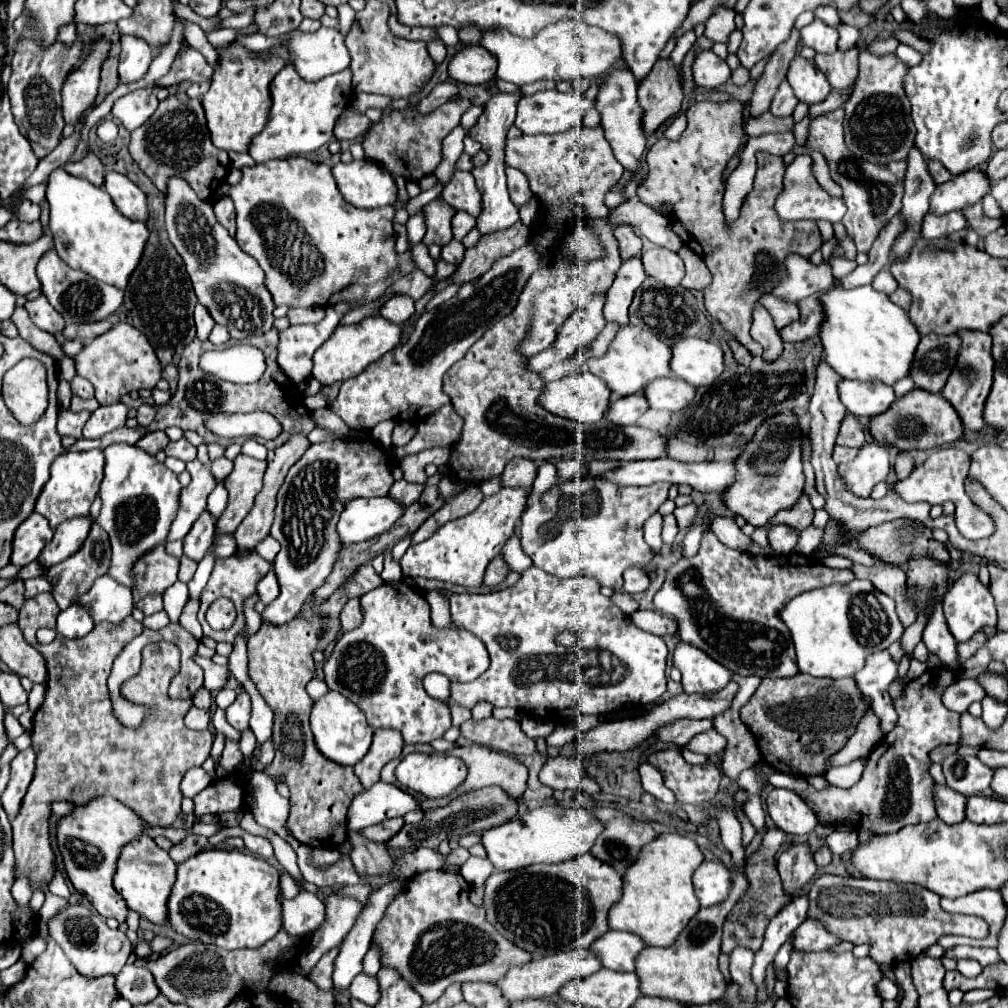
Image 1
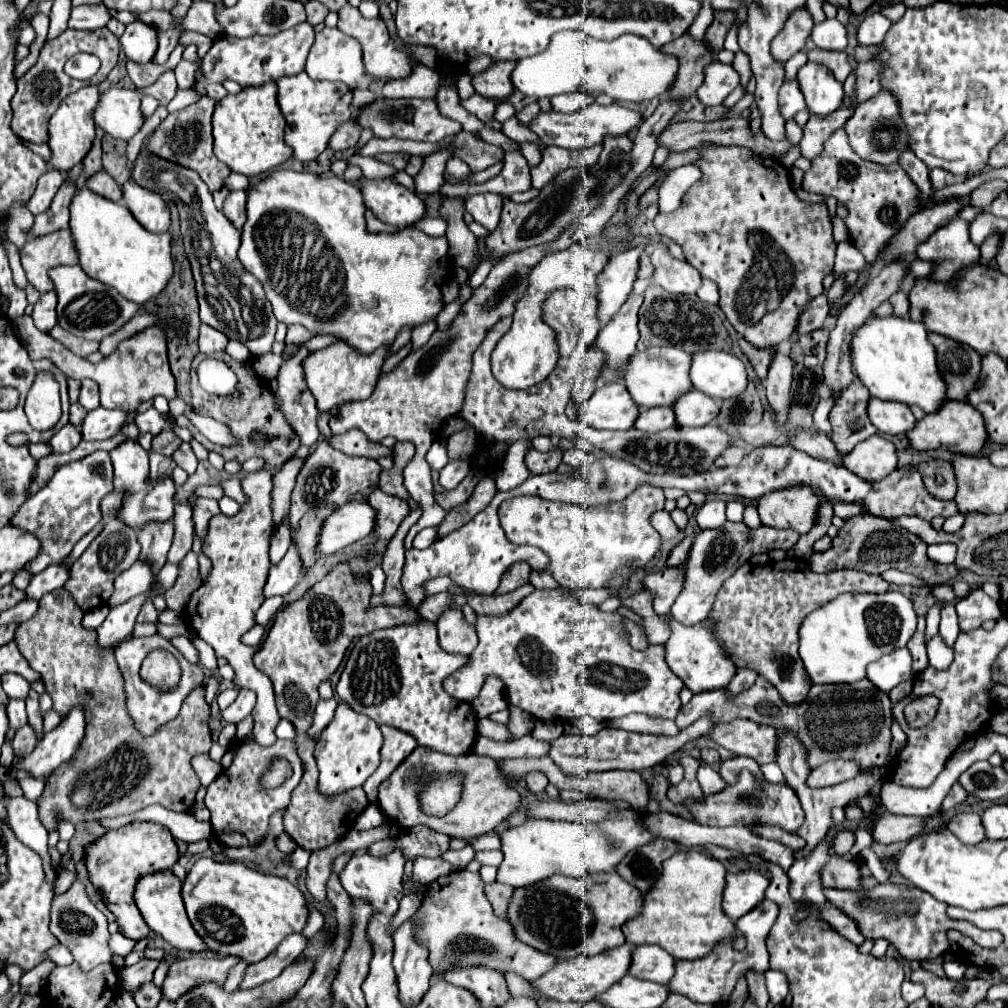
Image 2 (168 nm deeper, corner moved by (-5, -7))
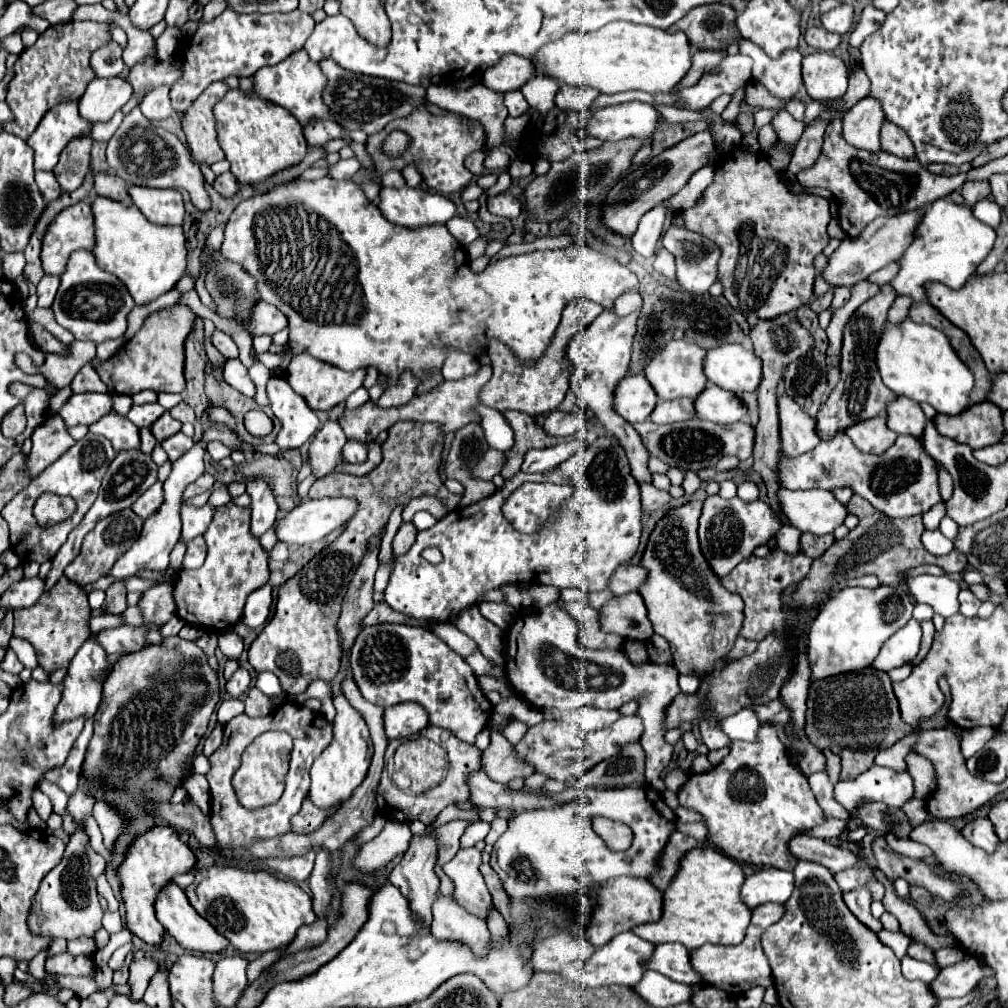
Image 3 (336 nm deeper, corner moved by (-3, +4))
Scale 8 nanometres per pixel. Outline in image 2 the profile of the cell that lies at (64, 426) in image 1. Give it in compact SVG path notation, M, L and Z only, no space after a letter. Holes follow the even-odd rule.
M67 423L67 425L65 425L65 427L63 427L63 429L49 441L49 445L53 447L55 453L65 453L65 451L75 449L75 447L79 445L81 439L83 439L83 437L81 437L79 427Z

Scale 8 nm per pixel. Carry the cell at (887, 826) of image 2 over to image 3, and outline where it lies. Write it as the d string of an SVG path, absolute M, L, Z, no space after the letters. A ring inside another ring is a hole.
M973 728L973 730L963 730L961 734L961 753L965 759L974 756L991 738L993 738L993 728Z

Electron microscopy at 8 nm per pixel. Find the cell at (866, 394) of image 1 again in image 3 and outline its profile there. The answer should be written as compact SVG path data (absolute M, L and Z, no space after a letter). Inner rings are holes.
M899 396L887 408L887 426L897 434L909 434L913 438L921 438L925 424L927 418L915 400Z

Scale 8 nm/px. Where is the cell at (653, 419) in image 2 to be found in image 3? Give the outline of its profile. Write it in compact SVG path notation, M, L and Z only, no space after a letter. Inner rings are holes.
M658 397L657 408L653 410L651 420L657 424L675 424L695 418L695 406L689 398L677 398L677 400L661 400Z

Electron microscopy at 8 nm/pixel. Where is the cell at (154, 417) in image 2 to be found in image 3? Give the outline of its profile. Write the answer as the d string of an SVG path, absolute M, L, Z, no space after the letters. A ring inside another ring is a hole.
M143 404L143 406L131 406L131 410L129 410L129 414L127 414L127 418L135 424L135 426L139 426L139 428L143 428L143 426L151 426L161 414L165 412L165 408L163 406L159 406L159 404Z

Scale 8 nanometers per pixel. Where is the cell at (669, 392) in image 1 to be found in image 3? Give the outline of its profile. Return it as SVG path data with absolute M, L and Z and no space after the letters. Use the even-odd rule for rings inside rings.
M709 384L709 388L701 392L701 396L695 402L695 410L697 410L697 418L717 424L735 424L747 418L747 408L739 400L739 396L715 384Z

